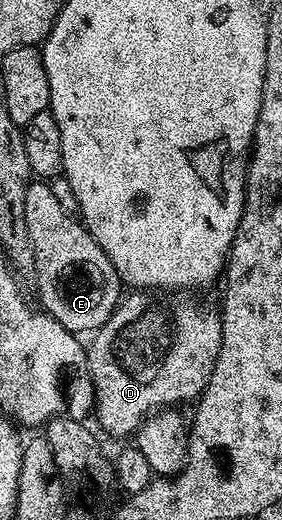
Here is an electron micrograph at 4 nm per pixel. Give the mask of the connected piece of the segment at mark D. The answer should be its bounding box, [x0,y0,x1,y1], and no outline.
[87,289,221,436]

